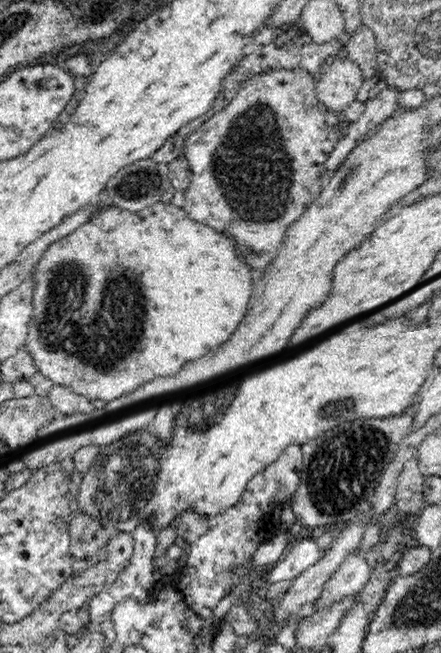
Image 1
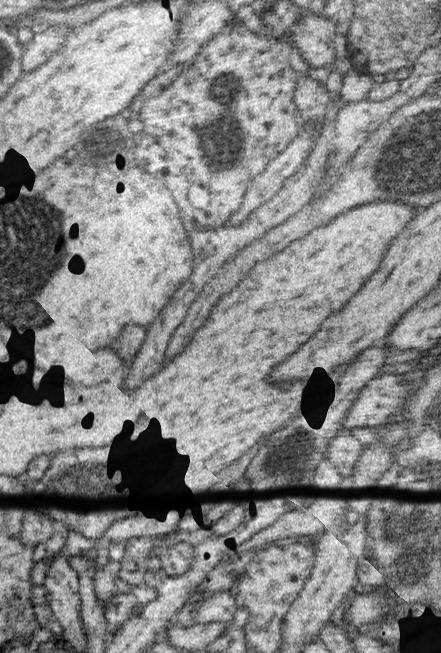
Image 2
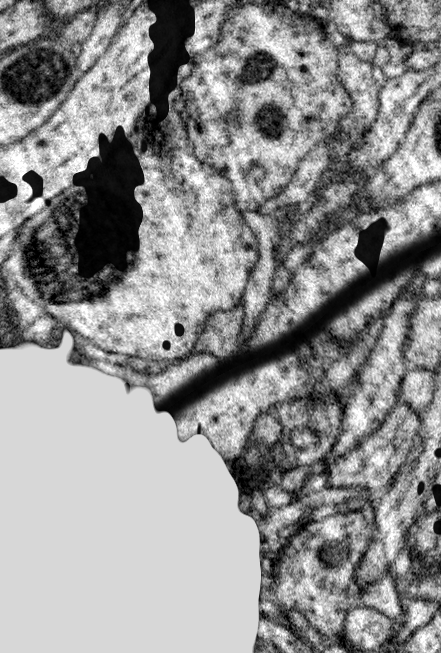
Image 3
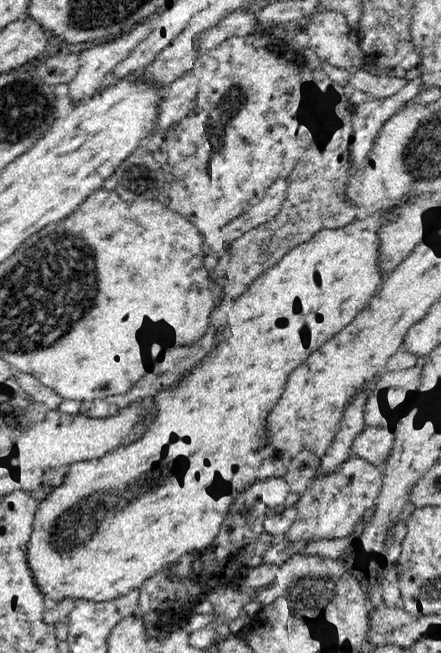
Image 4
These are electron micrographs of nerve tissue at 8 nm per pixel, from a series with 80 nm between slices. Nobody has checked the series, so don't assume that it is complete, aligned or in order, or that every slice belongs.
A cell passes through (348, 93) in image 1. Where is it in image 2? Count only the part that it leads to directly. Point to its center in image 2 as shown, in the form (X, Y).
(313, 37)

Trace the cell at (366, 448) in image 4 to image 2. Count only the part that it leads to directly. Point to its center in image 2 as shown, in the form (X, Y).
(344, 452)

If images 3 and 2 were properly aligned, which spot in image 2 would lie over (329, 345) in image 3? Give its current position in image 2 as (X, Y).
(264, 412)

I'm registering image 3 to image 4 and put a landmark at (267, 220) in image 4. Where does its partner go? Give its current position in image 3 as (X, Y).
(296, 198)

